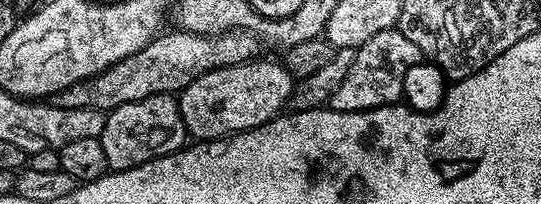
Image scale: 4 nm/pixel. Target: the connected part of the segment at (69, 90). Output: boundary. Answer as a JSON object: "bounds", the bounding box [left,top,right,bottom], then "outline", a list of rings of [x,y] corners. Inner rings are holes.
{"bounds":[59,27,262,111],"outline":[[[180,27],[174,30],[174,33],[162,32],[151,43],[147,43],[147,47],[135,51],[135,55],[127,55],[127,59],[115,63],[107,71],[67,87],[59,94],[60,105],[68,109],[108,111],[115,107],[123,107],[123,103],[147,99],[151,95],[180,95],[204,73],[232,65],[246,65],[247,62],[258,60],[262,56],[262,38],[256,37],[246,29],[207,34],[187,33]]]}

